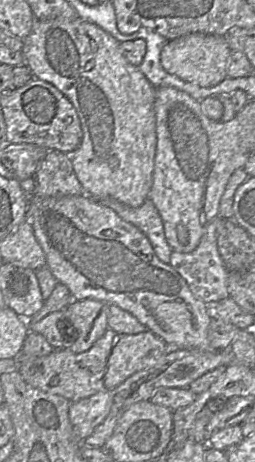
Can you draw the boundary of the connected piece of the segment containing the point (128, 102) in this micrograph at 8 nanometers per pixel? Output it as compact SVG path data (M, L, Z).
M79 16L75 20L56 18L54 20L35 20L30 33L23 39L22 54L34 78L46 81L62 92L74 106L82 130L82 139L78 148L71 154L74 172L83 188L84 194L96 199L113 198L130 207L139 207L148 198L152 185L154 160L157 144L156 116L154 109L156 88L147 80L138 67L130 64L123 56L120 42L98 25L83 20Z

